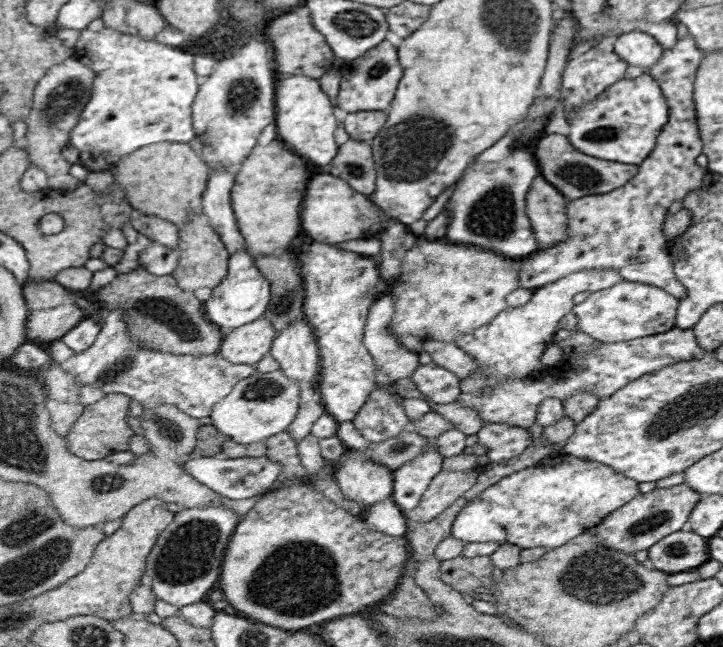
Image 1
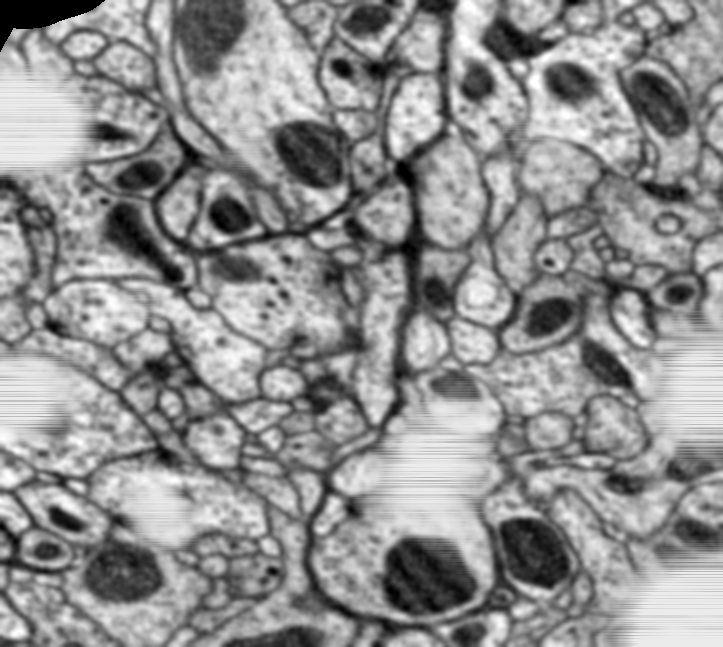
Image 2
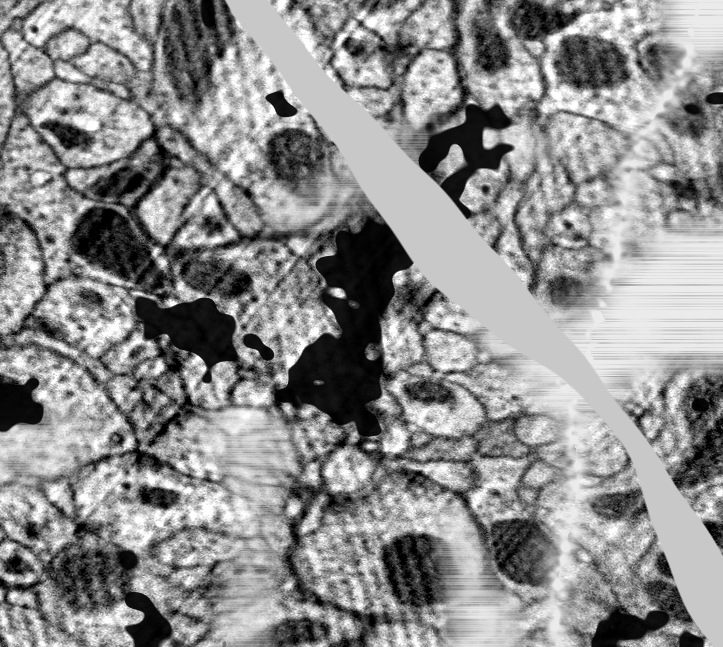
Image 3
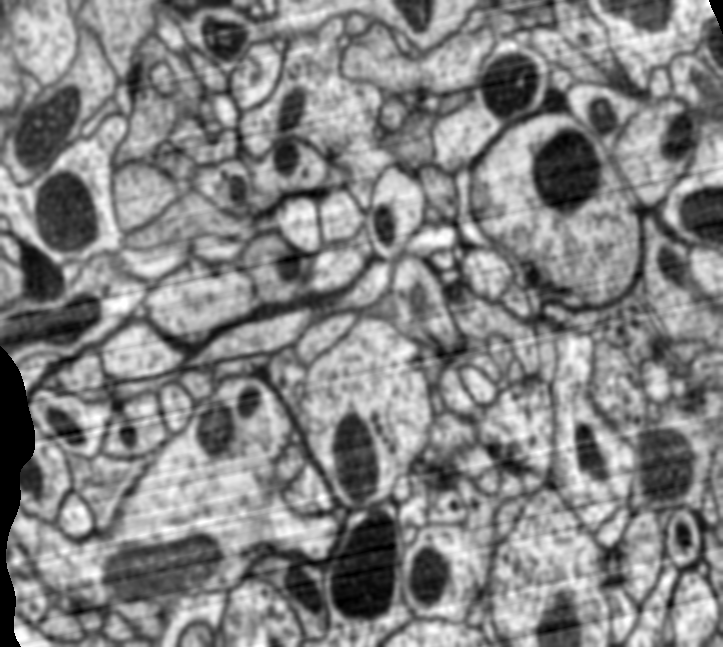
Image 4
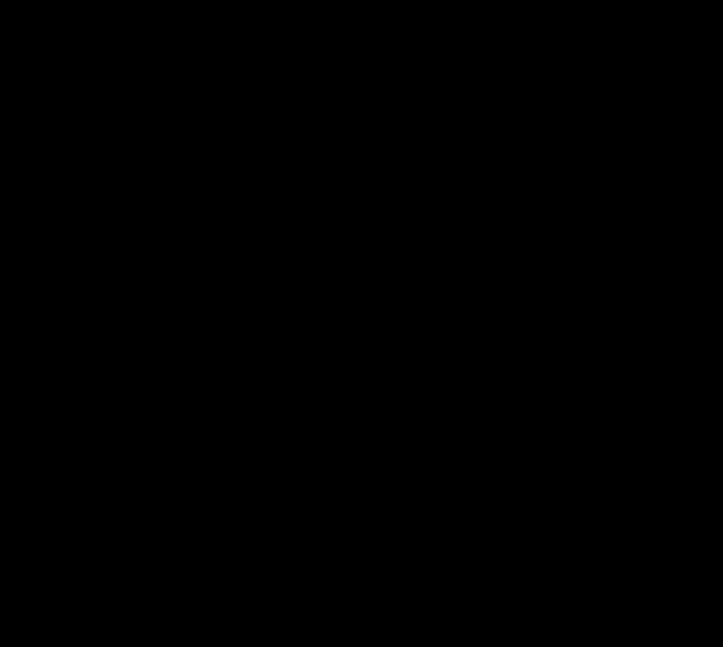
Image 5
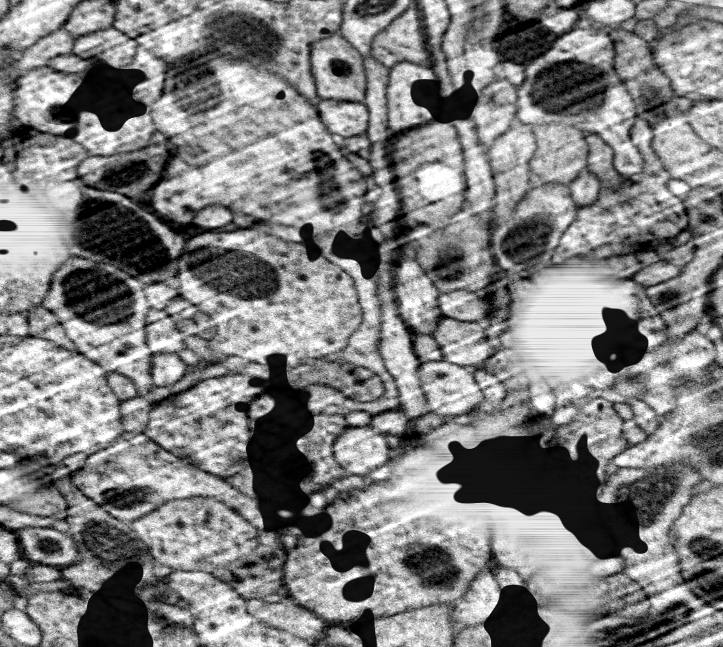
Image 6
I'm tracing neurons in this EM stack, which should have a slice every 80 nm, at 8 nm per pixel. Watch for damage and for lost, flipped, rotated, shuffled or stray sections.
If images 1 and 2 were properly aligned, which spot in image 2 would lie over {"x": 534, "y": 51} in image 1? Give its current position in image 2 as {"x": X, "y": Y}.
{"x": 188, "y": 51}

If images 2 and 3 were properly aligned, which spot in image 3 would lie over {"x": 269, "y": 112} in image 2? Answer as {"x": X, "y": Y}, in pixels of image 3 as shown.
{"x": 255, "y": 115}

